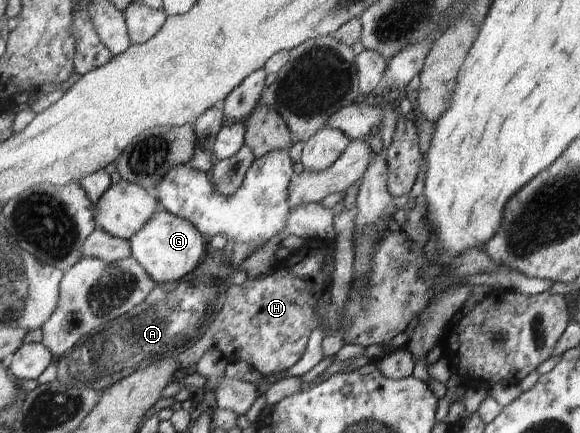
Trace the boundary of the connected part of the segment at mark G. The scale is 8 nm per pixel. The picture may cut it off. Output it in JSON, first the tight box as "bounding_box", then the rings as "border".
{"bounding_box":[128,207,209,285],"border":[[[162,207],[128,241],[131,245],[131,257],[157,285],[176,281],[190,273],[204,259],[209,249],[206,237],[194,225],[168,213]]]}

